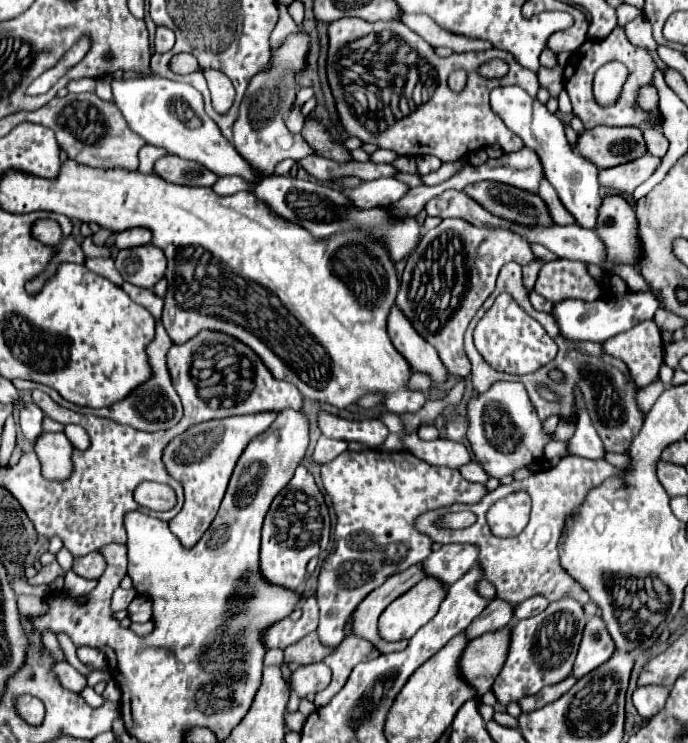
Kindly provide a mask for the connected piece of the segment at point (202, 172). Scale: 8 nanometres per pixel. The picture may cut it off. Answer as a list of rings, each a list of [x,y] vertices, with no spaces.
[[[167,154],[155,162],[153,172],[165,182],[179,186],[213,186],[217,182],[217,174],[201,166],[199,162],[183,160],[175,154]]]

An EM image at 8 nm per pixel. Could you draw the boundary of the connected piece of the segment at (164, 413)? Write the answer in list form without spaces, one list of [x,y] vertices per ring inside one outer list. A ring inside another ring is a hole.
[[[157,320],[157,324],[155,324],[155,338],[153,338],[153,340],[151,340],[151,344],[147,346],[147,362],[149,362],[149,368],[151,368],[153,376],[151,376],[147,382],[139,384],[139,386],[137,386],[137,390],[129,392],[123,400],[115,402],[115,404],[113,404],[113,406],[109,406],[109,408],[82,409],[82,407],[70,403],[62,398],[60,394],[55,392],[55,390],[51,390],[51,388],[47,388],[47,386],[41,386],[41,384],[37,384],[37,382],[13,380],[13,384],[15,384],[15,388],[17,388],[17,390],[33,390],[33,388],[39,388],[39,390],[47,392],[47,394],[49,394],[49,396],[51,396],[51,398],[53,398],[53,400],[55,400],[59,405],[76,412],[85,414],[93,413],[99,417],[115,420],[115,422],[119,422],[119,424],[133,426],[133,428],[137,428],[137,430],[145,430],[145,432],[167,430],[167,428],[173,428],[173,426],[181,420],[181,416],[183,416],[181,400],[179,400],[177,392],[173,390],[173,384],[171,384],[171,380],[169,380],[169,372],[167,372],[167,366],[165,366],[165,354],[167,354],[167,350],[169,350],[169,348],[171,348],[171,340],[169,340],[169,336],[167,336],[167,332],[165,332],[163,324]]]

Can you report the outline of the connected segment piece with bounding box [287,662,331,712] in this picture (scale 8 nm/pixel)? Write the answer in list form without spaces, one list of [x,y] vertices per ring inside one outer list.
[[[323,662],[301,666],[291,676],[291,700],[287,704],[287,712],[295,712],[299,698],[305,698],[309,692],[325,690],[329,682],[331,682],[331,674]]]

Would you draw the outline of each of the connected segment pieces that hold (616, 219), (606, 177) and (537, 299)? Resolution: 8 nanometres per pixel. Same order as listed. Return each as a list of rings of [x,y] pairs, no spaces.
[[[621,196],[605,198],[605,202],[601,206],[601,218],[597,220],[597,234],[609,248],[609,258],[617,258],[617,262],[635,262],[637,264],[637,258],[641,256],[639,242],[637,242],[637,220],[635,220],[633,208],[629,206],[629,202],[625,198],[621,198]]]
[[[647,154],[645,158],[637,158],[637,162],[599,170],[597,178],[601,186],[615,190],[617,194],[633,194],[633,190],[639,184],[643,184],[657,170],[659,164],[661,164],[659,158]]]
[[[531,292],[531,304],[533,304],[533,308],[535,310],[539,310],[539,312],[547,312],[547,314],[551,314],[553,312],[553,302],[549,302],[549,300],[545,300],[545,298],[541,298],[541,296],[537,296],[537,292]]]

